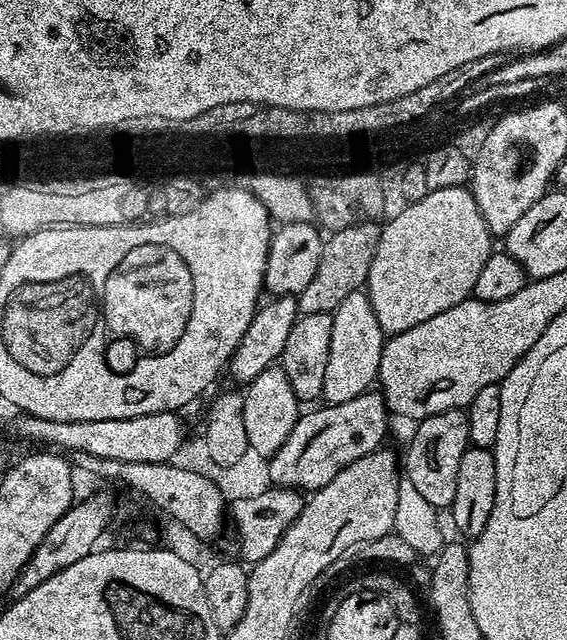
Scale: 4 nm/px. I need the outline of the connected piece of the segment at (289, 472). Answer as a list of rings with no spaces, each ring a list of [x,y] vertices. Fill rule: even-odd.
[[[382,391],[362,392],[349,402],[324,403],[322,407],[304,411],[293,430],[289,430],[289,438],[285,438],[281,450],[269,457],[272,485],[296,490],[323,488],[337,478],[341,469],[357,462],[357,458],[379,451],[387,434],[389,417]]]

